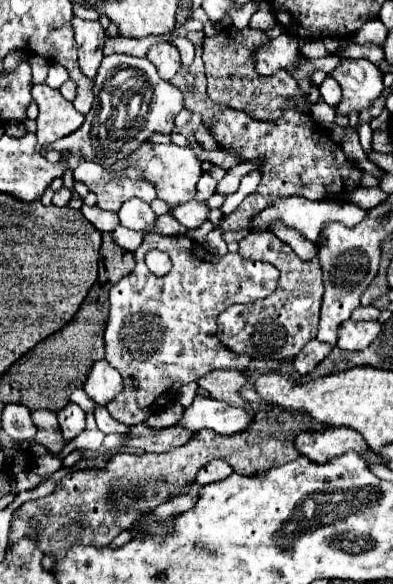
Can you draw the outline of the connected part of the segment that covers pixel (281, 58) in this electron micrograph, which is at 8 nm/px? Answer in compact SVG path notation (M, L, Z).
M285 32L277 38L269 38L269 42L261 44L253 54L255 72L259 76L273 76L277 70L285 70L297 80L305 94L309 94L313 86L312 72L322 70L330 74L343 60L335 54L317 59L301 58L297 38Z

